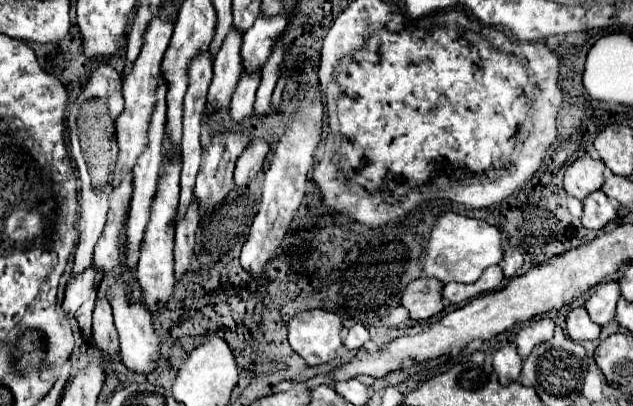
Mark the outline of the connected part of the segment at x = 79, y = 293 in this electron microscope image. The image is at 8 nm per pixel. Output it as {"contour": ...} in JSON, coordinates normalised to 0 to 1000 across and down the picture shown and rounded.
{"contour":[[[145,655],[120,690],[111,690],[98,744],[101,773],[114,778],[123,793],[126,823],[136,842],[145,842],[145,764],[152,744],[152,700],[158,690],[158,675],[152,670],[155,665]]]}

